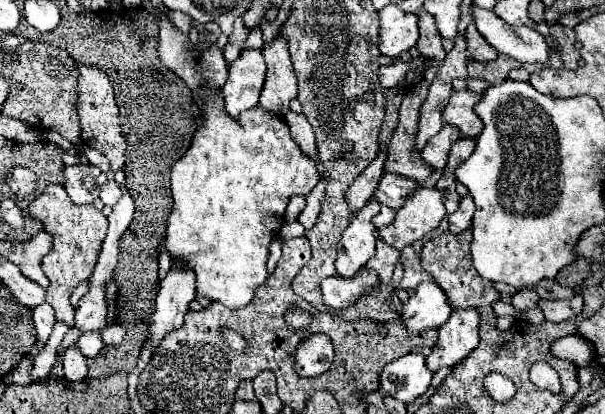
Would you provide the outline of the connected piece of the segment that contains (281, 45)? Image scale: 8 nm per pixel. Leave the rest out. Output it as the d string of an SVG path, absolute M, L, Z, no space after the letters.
M277 32L261 52L267 62L267 80L259 104L277 116L285 116L289 112L291 98L297 96L297 78L291 66L287 38Z

